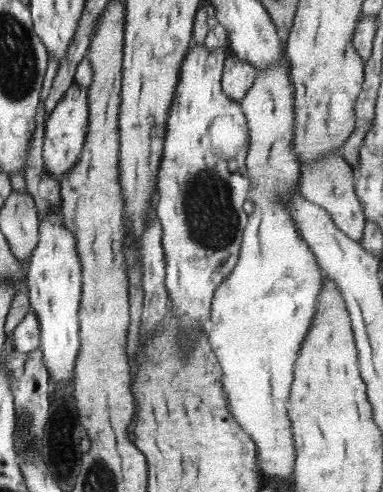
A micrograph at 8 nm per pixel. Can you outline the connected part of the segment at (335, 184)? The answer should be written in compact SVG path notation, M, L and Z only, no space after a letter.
M341 151L331 153L323 161L313 161L313 163L300 165L299 192L301 192L301 196L305 196L307 200L325 208L331 214L335 225L353 241L359 242L363 239L366 221L361 200L355 193L355 182L355 171L343 159Z

